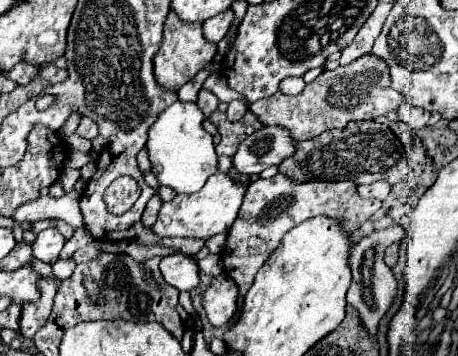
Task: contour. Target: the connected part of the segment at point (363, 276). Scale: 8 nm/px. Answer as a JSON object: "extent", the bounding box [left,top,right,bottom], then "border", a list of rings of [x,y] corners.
{"extent":[347,224,405,334],"border":[[[393,224],[385,230],[375,230],[369,236],[365,236],[361,242],[357,242],[349,256],[353,282],[351,282],[351,288],[347,290],[347,304],[357,308],[365,328],[371,334],[377,334],[377,324],[383,318],[383,314],[389,310],[389,306],[397,294],[397,282],[393,278],[391,268],[387,268],[387,264],[383,262],[383,252],[389,244],[397,242],[397,238],[403,238],[403,236],[405,236],[405,230],[401,224]]]}

